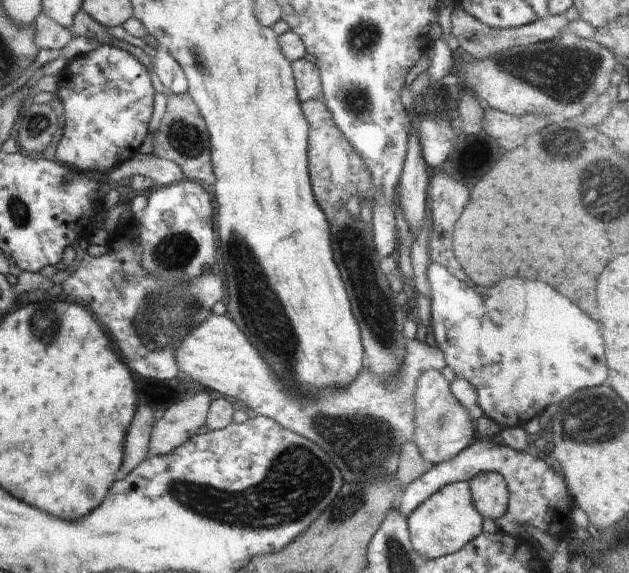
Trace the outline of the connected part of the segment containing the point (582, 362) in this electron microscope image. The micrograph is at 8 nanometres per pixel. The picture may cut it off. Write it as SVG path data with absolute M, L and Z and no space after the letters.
M430 261L427 267L427 278L430 286L431 300L431 324L433 327L433 338L437 346L444 352L446 365L453 370L456 378L470 382L477 391L478 403L486 416L491 418L501 427L521 427L531 420L535 415L541 415L542 411L550 405L559 404L564 398L570 397L573 393L584 388L599 386L607 380L607 366L605 366L605 352L603 352L603 338L599 334L597 324L575 304L571 304L565 296L555 292L545 282L531 282L521 278L505 278L493 288L481 288L481 286L469 286L465 282L457 280L445 266L438 262Z

